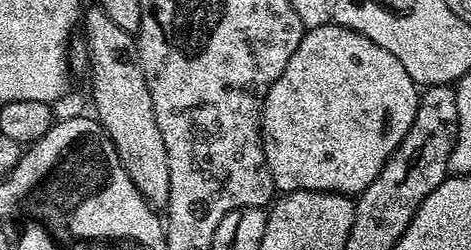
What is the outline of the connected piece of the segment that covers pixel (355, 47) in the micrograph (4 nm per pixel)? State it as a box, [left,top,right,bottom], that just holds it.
[261,24,419,196]

